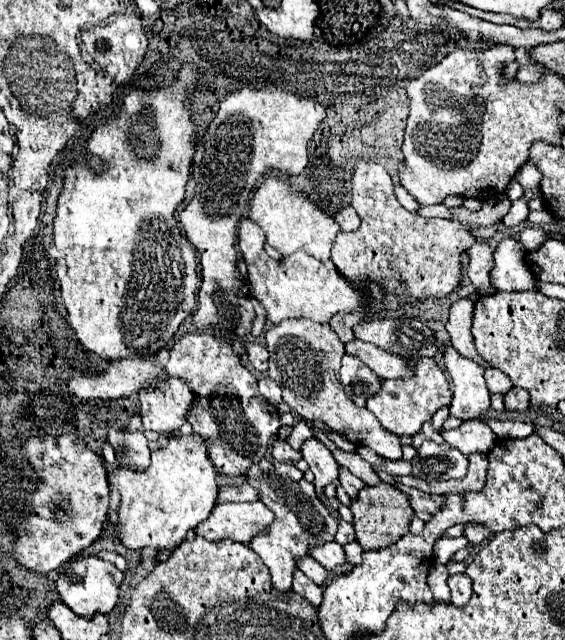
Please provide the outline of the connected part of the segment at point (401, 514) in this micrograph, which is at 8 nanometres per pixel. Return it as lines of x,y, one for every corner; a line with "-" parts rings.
380,482
376,486
364,486
358,496
350,500
350,510
354,514
352,526
356,530
356,542
362,546
364,552
382,550
396,544
404,534
408,534
408,524
414,514
406,496
386,482

